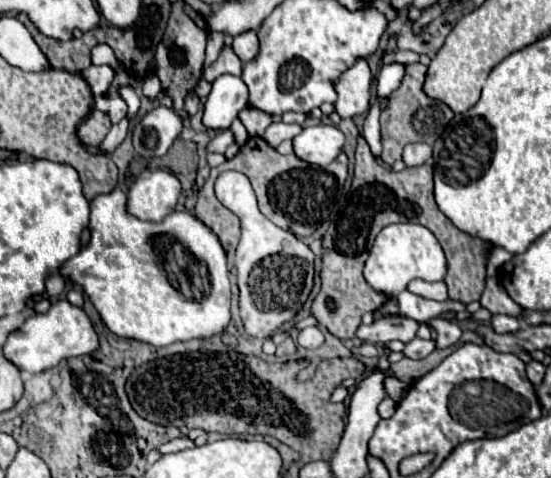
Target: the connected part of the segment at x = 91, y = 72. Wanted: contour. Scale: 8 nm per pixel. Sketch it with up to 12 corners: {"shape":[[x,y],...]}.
{"shape":[[91,65],[83,73],[93,97],[107,93],[113,81],[109,65]]}

